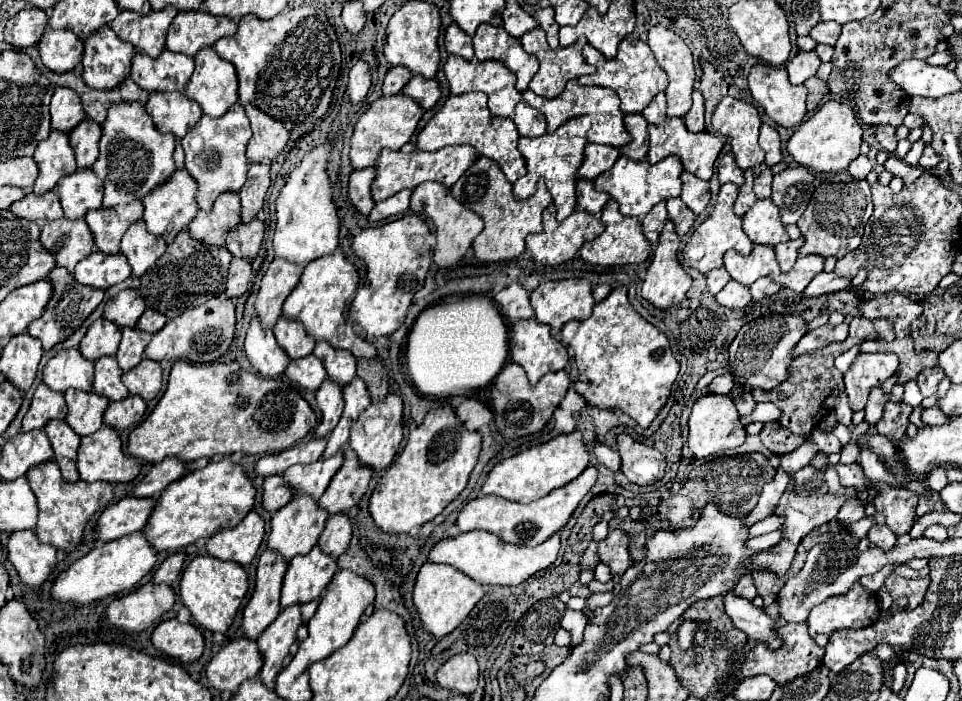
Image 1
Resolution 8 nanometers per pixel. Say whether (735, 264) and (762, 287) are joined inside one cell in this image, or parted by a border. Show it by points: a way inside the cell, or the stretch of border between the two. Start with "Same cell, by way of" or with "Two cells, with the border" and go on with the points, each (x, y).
Two cells, with the border (749, 286), (751, 286), (755, 281), (757, 281), (757, 279), (760, 279), (761, 277), (770, 276), (770, 278), (777, 279)

